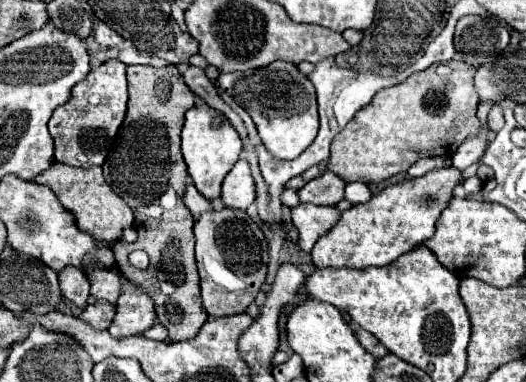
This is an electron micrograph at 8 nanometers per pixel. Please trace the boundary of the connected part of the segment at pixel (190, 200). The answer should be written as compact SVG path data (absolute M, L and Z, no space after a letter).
M189 183L189 185L187 185L187 191L185 191L183 201L185 201L185 205L189 207L189 211L193 213L193 217L195 217L195 219L197 219L203 211L213 211L211 201L209 201L209 199L205 199L205 197L195 189L195 185L193 185L193 183Z

